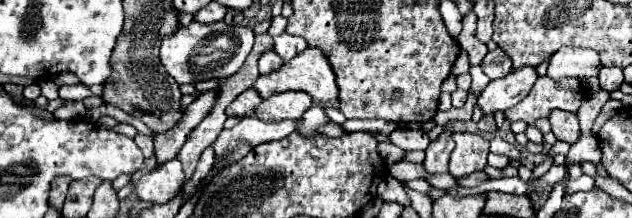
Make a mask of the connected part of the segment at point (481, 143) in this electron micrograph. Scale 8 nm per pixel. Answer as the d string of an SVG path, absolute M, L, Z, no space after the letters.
M453 133L457 147L451 153L449 173L453 177L463 177L473 171L483 171L489 155L489 141L479 133Z

